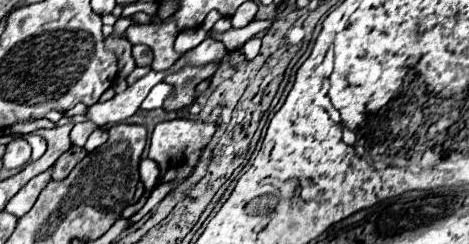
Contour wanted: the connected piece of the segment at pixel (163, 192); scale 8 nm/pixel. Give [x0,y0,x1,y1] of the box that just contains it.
[130,183,175,225]

